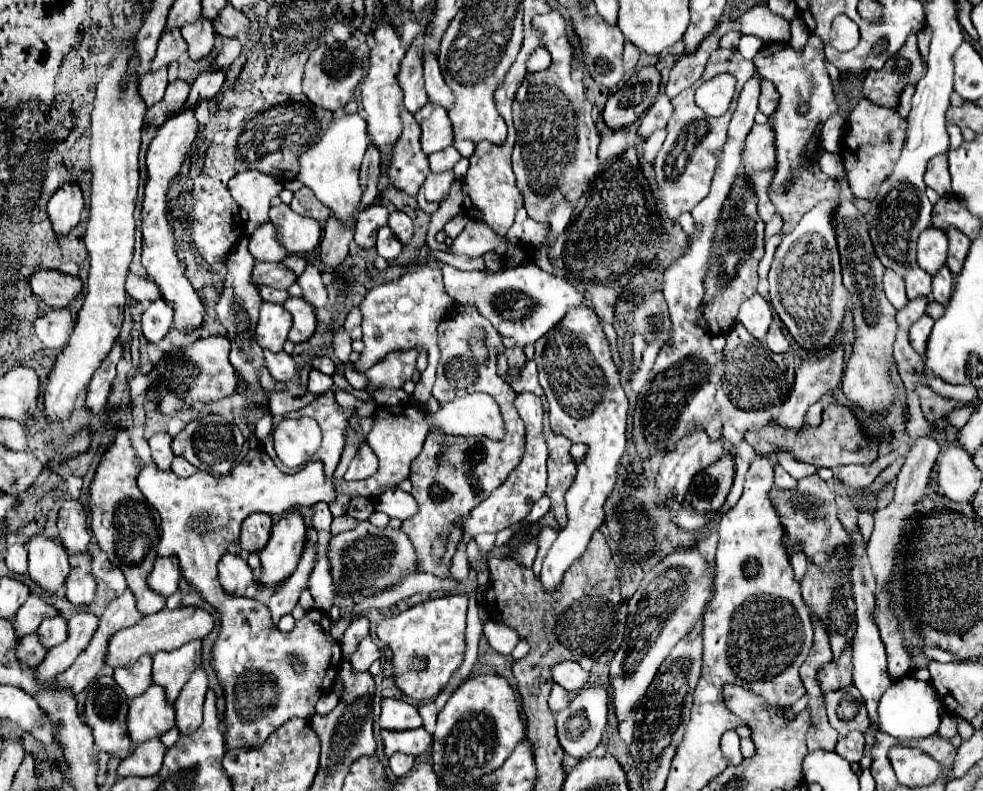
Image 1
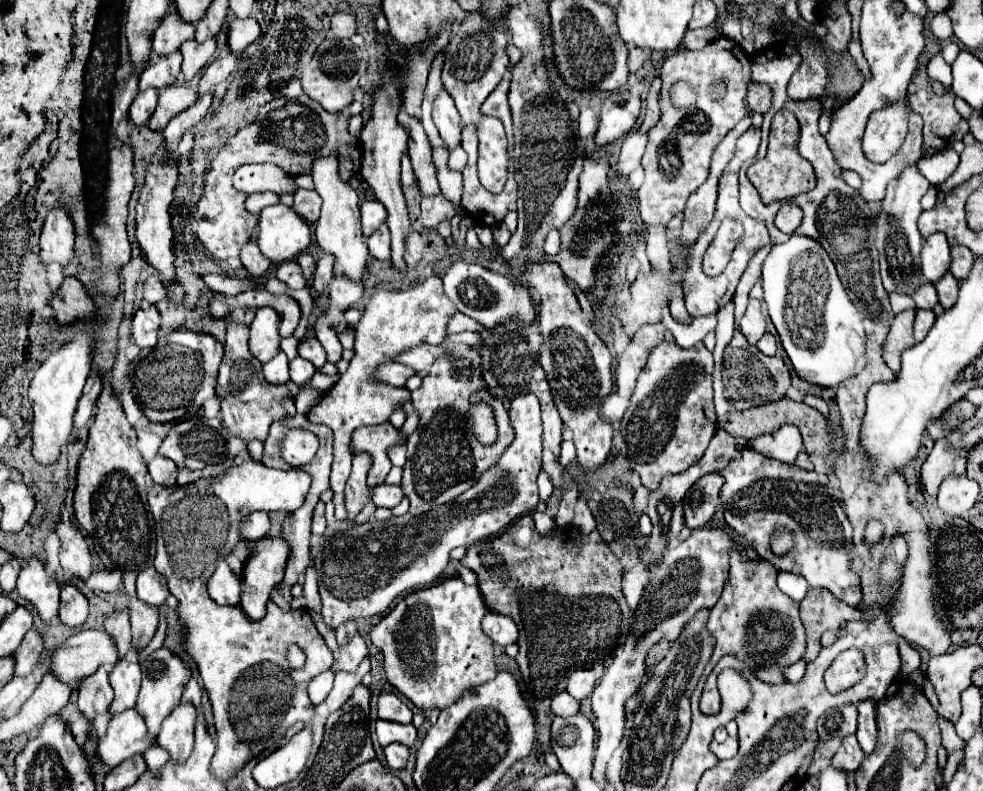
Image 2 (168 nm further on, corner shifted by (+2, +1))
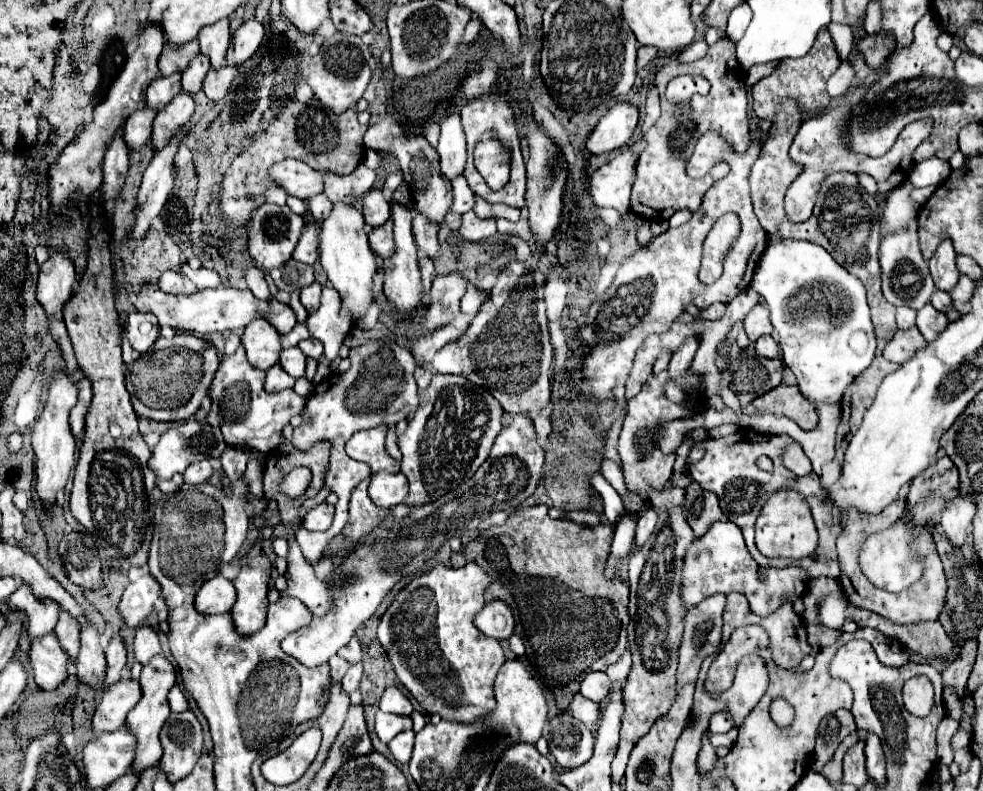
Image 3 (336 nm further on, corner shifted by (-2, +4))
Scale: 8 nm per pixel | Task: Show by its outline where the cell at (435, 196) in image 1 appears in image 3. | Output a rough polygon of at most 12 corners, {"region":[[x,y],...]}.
{"region":[[421,214],[413,218],[417,248],[431,260],[439,256],[439,226]]}

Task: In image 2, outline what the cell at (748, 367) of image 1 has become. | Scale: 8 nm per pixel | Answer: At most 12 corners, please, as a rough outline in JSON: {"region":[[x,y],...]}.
{"region":[[735,331],[725,399],[743,411],[783,399],[791,375]]}

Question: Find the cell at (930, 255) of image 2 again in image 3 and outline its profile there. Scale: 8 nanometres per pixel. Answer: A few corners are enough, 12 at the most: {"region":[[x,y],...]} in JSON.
{"region":[[943,240],[929,260],[939,290],[949,292],[959,282],[955,250]]}

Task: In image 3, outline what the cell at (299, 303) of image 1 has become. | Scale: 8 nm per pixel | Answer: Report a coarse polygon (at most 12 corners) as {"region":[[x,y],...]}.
{"region":[[143,284],[137,312],[179,332],[225,332],[265,318],[279,334],[295,312],[249,290],[171,296]]}

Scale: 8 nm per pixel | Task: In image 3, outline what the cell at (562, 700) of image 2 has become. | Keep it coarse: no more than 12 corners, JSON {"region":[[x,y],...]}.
{"region":[[581,694],[569,704],[571,716],[589,728],[599,722],[599,704]]}

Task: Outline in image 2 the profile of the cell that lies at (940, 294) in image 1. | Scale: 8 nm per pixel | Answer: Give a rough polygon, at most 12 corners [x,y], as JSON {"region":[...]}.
{"region":[[949,271],[935,283],[945,309],[957,301],[959,281]]}

